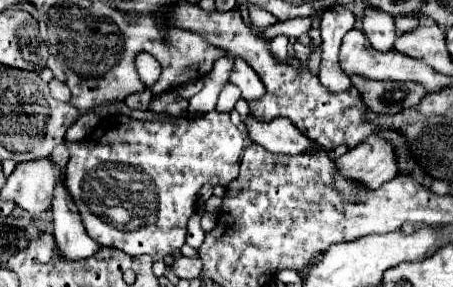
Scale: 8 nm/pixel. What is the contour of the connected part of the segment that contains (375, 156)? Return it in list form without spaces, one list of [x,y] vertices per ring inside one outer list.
[[[372,134],[344,156],[336,158],[336,168],[350,180],[362,182],[368,188],[380,188],[384,182],[398,176],[398,162],[392,142]]]

